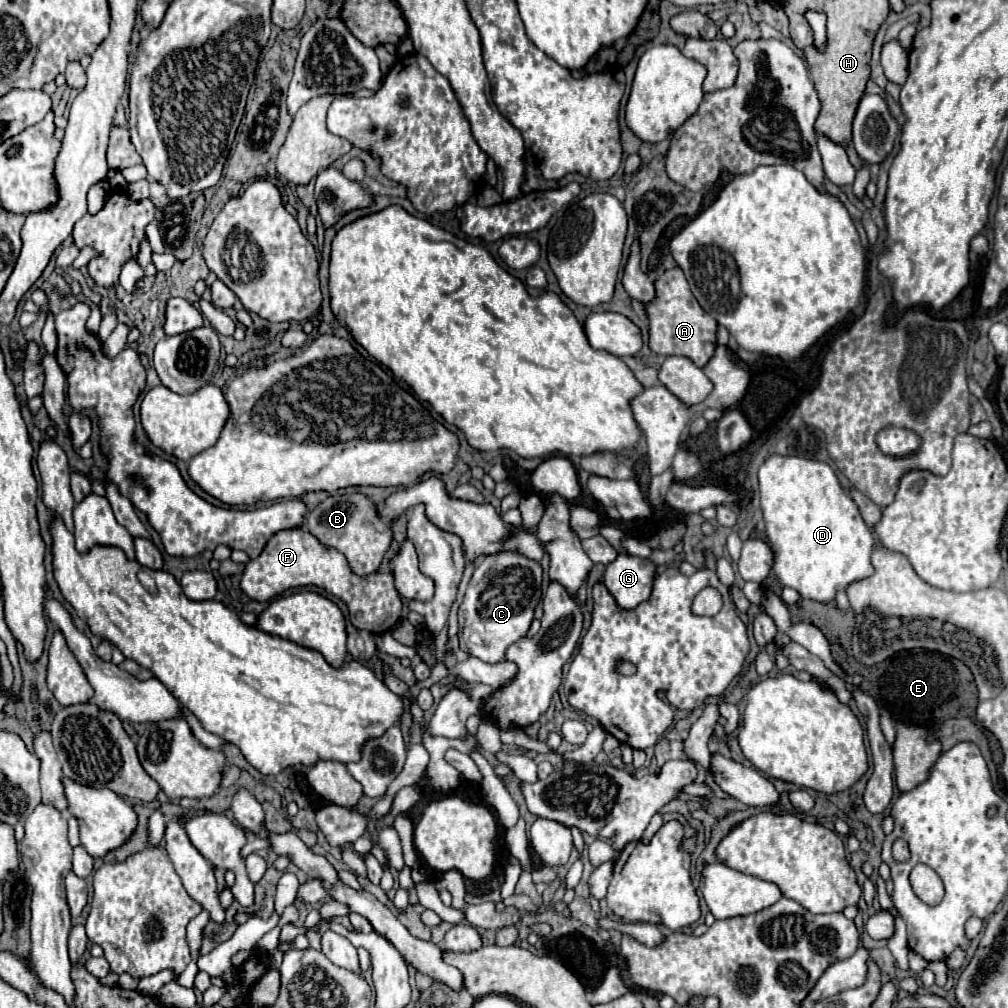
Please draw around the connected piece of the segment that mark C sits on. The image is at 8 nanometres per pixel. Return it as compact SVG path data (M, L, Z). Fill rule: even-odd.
M499 551L479 561L459 609L459 645L465 653L499 663L507 645L525 637L541 599L541 563L517 551Z

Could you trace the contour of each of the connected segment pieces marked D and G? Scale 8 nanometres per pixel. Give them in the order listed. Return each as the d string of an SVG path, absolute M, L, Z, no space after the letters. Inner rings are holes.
M771 455L759 469L759 493L769 545L775 553L773 571L781 585L795 589L803 599L829 603L835 599L837 591L845 591L851 583L873 575L875 569L871 565L871 553L875 549L875 537L865 525L855 501L841 489L827 463L803 457Z
M619 553L619 557L607 565L603 585L615 597L621 609L635 609L651 595L655 577L655 565L649 559Z

